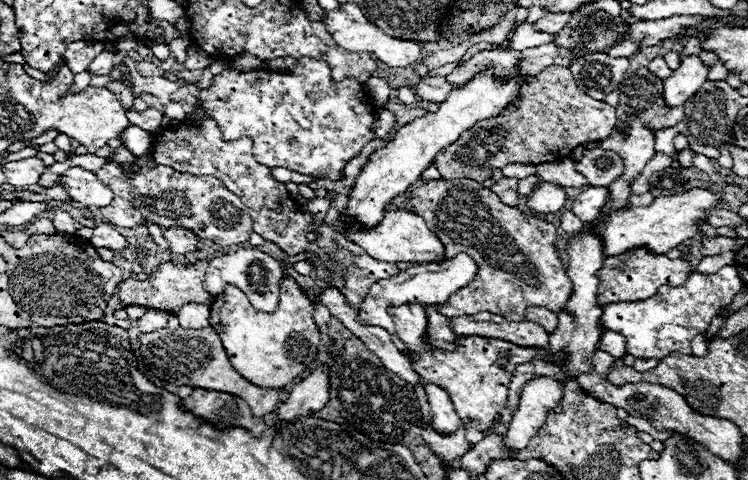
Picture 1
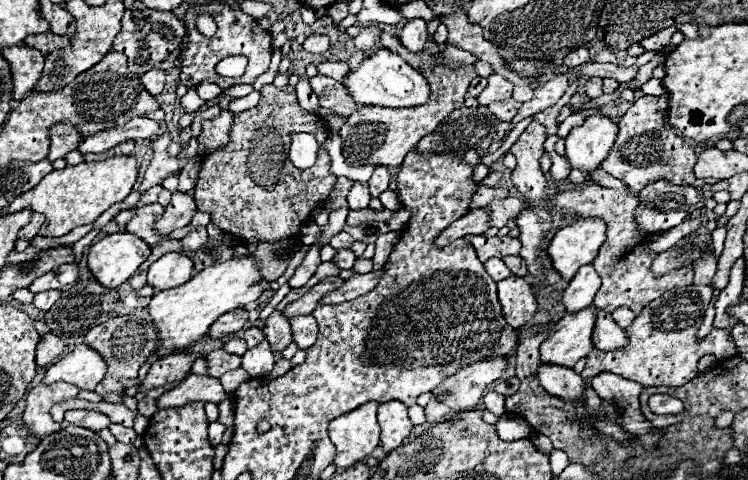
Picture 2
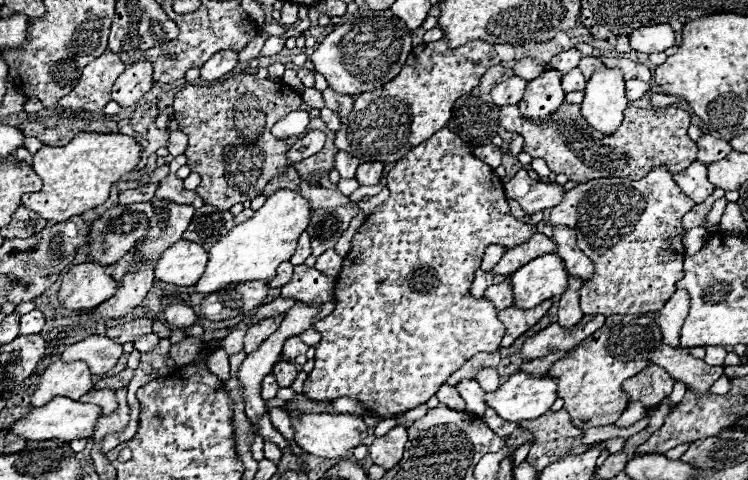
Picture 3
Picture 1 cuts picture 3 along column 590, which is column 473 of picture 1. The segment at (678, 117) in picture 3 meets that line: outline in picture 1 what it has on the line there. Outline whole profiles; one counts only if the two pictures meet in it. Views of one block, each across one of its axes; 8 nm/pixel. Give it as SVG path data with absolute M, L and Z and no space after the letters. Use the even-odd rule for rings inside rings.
M548 66L532 76L522 88L520 106L510 108L494 120L478 122L472 130L466 130L456 144L440 150L432 164L444 180L470 178L484 182L486 178L492 178L494 170L508 164L562 162L576 146L608 138L614 126L616 110L612 106L580 92L568 68Z

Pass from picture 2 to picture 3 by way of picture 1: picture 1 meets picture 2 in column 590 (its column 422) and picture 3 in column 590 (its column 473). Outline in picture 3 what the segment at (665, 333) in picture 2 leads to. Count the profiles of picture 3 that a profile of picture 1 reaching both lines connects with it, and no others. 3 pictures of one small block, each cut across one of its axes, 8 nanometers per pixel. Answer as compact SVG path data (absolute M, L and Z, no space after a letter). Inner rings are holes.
M656 314L640 316L612 316L590 338L582 340L568 358L558 360L548 376L558 378L558 396L564 398L564 408L572 416L572 422L580 430L608 426L628 406L628 394L622 390L622 382L636 376L650 364L652 350L662 342L662 332L656 326Z

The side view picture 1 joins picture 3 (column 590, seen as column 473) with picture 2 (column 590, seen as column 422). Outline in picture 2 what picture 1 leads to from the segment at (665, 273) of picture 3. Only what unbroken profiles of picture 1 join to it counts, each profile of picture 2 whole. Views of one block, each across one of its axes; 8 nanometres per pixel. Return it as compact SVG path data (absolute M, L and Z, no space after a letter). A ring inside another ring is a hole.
M578 184L572 190L558 190L552 196L552 210L564 216L572 214L576 218L600 218L606 222L606 242L600 246L600 252L592 266L602 278L602 286L594 298L594 306L608 314L620 306L628 306L632 312L640 314L648 302L660 298L664 292L692 284L692 262L684 262L680 268L662 274L662 278L656 278L652 274L656 252L648 248L650 234L636 226L636 206L638 196L632 190L614 190L600 184Z

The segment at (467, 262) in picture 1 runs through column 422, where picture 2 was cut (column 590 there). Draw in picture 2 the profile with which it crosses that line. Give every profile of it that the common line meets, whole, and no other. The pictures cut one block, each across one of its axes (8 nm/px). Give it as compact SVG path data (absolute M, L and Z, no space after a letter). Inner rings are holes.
M592 264L582 266L576 276L570 280L570 286L564 290L564 306L566 312L580 312L592 306L592 300L600 288L600 276L592 268Z

